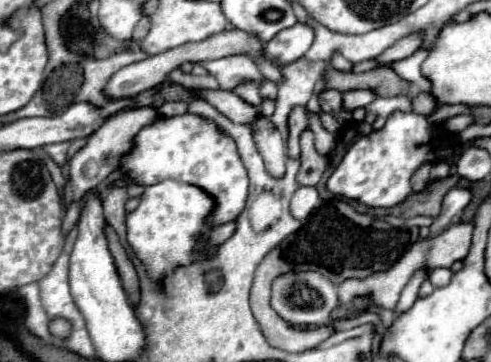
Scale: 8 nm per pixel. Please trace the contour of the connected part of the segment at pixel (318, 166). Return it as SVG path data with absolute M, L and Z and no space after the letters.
M306 128L304 134L300 136L300 148L302 148L300 156L302 166L298 172L298 182L302 186L316 186L328 166L328 160L314 150L314 134L310 128Z

